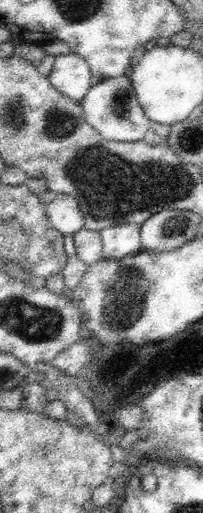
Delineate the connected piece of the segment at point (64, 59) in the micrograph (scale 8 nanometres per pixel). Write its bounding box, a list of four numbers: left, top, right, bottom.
[48,52,91,101]

